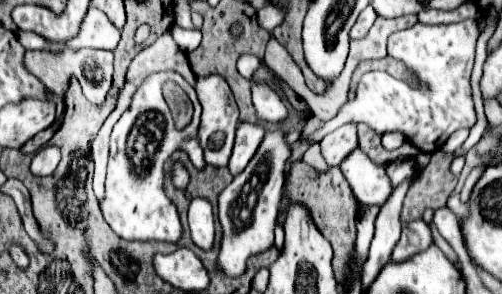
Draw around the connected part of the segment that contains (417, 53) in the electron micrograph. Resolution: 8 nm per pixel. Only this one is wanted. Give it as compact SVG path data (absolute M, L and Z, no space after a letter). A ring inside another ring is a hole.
M474 19L450 25L416 23L410 29L396 31L388 37L388 55L402 61L412 73L414 83L396 79L384 71L370 71L360 79L356 99L346 103L336 117L327 121L318 131L306 135L306 145L316 143L335 131L342 123L362 121L376 133L402 131L406 139L422 153L442 149L446 139L462 127L476 123L476 111L470 93L470 73L474 65L474 47L478 39L478 25Z

